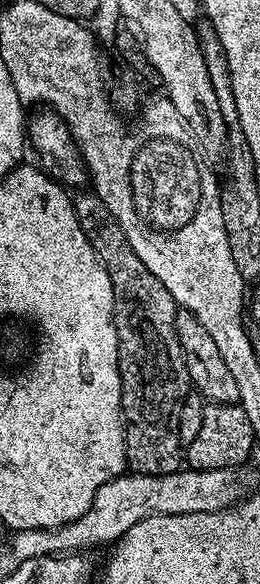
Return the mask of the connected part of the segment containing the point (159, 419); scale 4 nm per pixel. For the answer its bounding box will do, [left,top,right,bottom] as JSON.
[73,193,192,475]

